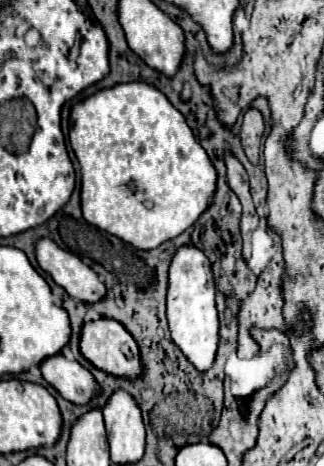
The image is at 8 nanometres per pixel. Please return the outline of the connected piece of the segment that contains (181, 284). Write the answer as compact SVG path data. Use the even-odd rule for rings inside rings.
M183 246L173 256L169 268L169 292L167 292L167 320L173 342L185 354L185 358L199 370L207 372L217 354L219 344L219 314L215 306L215 282L209 258L193 248Z

